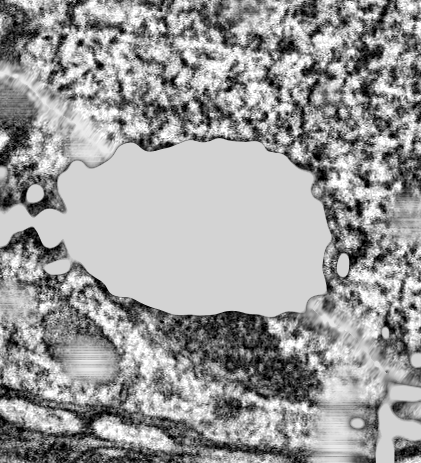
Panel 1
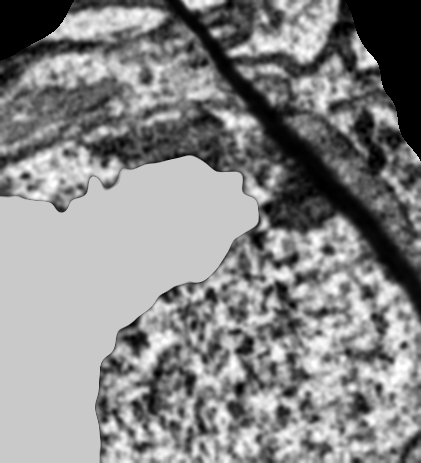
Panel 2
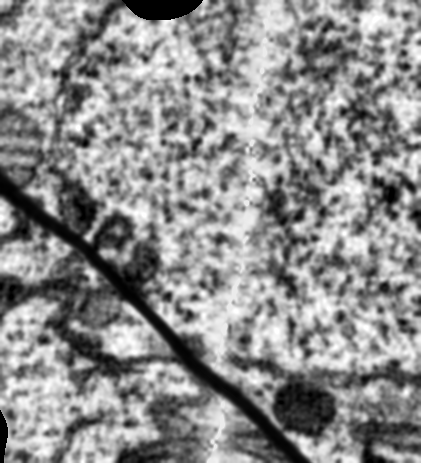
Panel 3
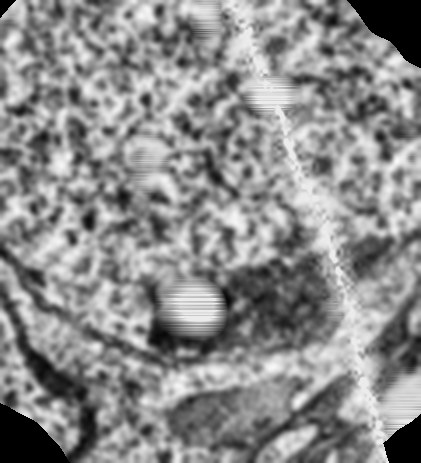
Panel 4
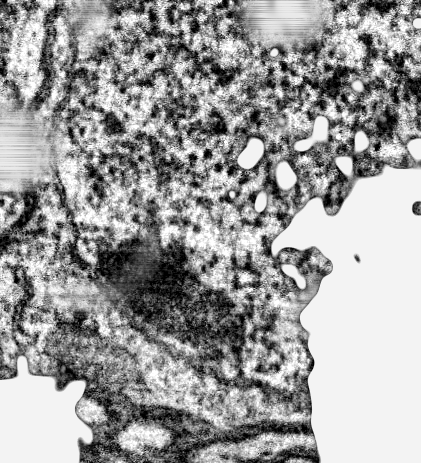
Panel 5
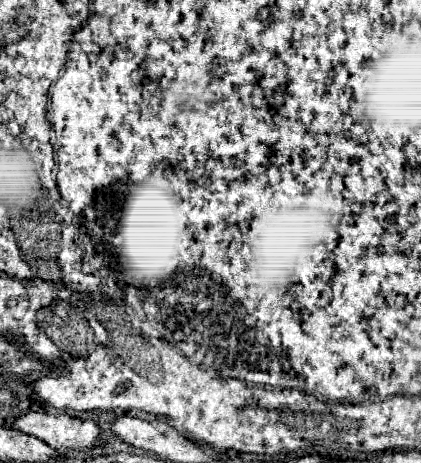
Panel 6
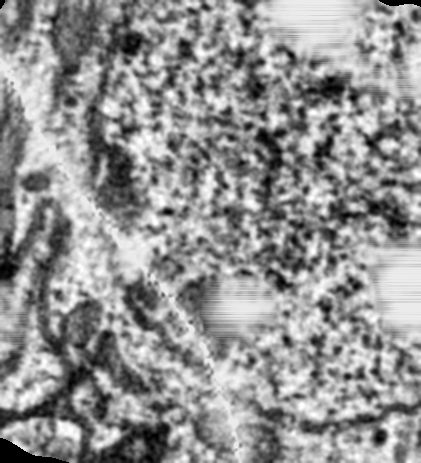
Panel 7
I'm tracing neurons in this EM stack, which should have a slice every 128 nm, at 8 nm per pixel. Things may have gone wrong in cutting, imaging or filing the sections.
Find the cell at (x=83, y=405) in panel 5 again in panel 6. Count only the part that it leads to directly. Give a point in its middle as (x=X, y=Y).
(x=151, y=435)

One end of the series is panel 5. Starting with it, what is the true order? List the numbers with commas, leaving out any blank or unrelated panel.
5, 4, 1, 6, 2, 7, 3

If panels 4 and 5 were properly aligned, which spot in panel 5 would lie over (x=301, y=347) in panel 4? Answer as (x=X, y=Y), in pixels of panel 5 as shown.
(x=183, y=366)

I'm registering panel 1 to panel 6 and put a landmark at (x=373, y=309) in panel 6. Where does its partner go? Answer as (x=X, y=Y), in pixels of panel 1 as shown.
(x=365, y=304)

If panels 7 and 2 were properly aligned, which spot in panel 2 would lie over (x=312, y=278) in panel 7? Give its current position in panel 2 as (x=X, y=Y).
(x=278, y=314)

